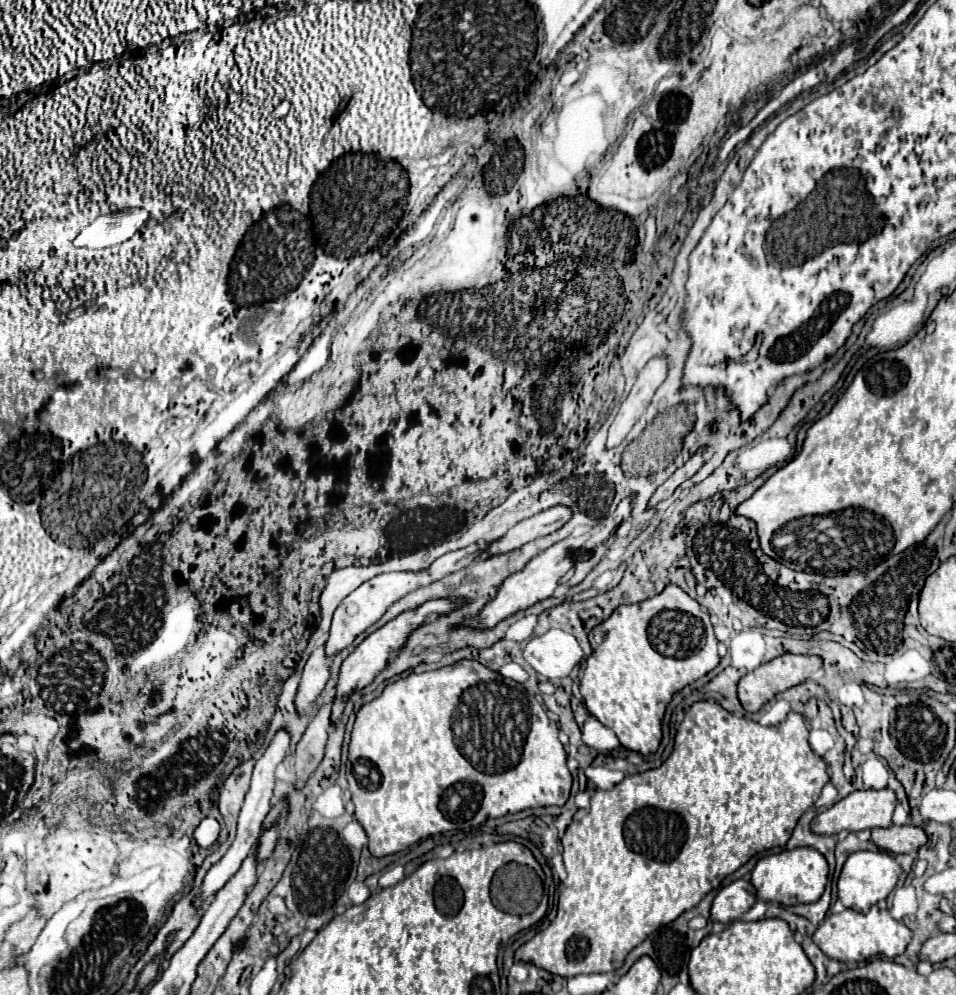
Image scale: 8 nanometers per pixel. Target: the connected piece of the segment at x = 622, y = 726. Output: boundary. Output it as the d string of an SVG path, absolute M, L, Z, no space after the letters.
M668 585L662 593L634 605L620 605L614 613L596 625L590 635L592 655L586 659L584 675L580 679L580 693L586 709L602 725L612 729L620 743L636 753L650 755L658 749L662 739L662 717L672 695L688 683L704 677L720 663L718 639L714 637L710 615L680 587Z

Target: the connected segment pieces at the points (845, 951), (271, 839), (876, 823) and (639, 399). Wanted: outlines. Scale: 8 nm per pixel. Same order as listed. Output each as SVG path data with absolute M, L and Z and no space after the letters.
M874 905L868 913L856 913L852 909L844 909L842 913L832 913L812 935L814 943L822 949L824 955L842 963L860 963L874 955L884 955L888 959L902 955L912 941L912 931L902 923L892 919L888 909L880 909Z
M276 827L264 831L258 841L260 841L260 845L258 845L258 855L260 855L260 861L262 861L262 859L266 859L266 857L272 853L272 849L274 849L274 845L276 845Z
M866 789L866 791L854 791L848 797L834 803L830 809L818 813L810 829L816 835L836 835L840 831L862 831L862 829L874 829L874 827L888 827L892 825L892 813L896 807L896 795L892 789Z
M656 355L638 373L638 379L636 379L630 395L624 399L624 405L620 407L616 419L610 425L608 441L606 441L608 447L620 445L624 441L624 437L628 435L628 431L634 427L634 423L640 419L640 415L646 411L656 389L664 383L664 379L668 375L668 365L670 365L670 357Z

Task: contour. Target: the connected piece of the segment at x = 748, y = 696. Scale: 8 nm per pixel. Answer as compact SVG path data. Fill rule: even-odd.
M784 653L784 655L776 657L776 659L760 665L756 671L748 673L746 677L742 677L740 683L738 683L738 699L740 699L742 707L748 713L758 713L760 707L764 703L768 703L776 693L804 683L820 667L822 667L822 659L816 657L816 655L792 655L792 653Z

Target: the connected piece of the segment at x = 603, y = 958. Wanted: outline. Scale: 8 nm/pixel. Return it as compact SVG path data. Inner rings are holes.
M698 701L694 703L684 721L680 723L676 737L674 737L674 751L672 755L658 767L658 769L650 769L638 775L626 775L622 783L618 783L614 789L608 791L596 791L590 799L590 809L588 813L582 813L582 809L576 811L576 815L572 817L566 833L562 835L562 857L564 857L564 865L566 865L566 881L564 885L560 885L560 895L558 895L558 915L556 919L550 923L548 929L540 931L538 935L534 935L526 945L522 945L516 953L514 959L516 961L524 961L524 963L532 963L552 975L560 975L560 977L576 977L580 973L606 973L606 971L616 971L626 955L638 945L642 943L652 931L672 923L674 919L678 919L684 911L692 909L698 905L698 901L714 887L720 885L720 881L724 877L728 877L730 873L734 873L738 867L742 867L750 857L768 851L772 847L782 847L786 845L786 841L790 839L794 825L798 823L800 815L816 803L816 799L820 797L822 787L830 781L828 773L826 773L826 763L812 753L810 745L808 745L808 727L802 715L798 713L790 713L786 717L786 721L782 721L778 727L762 727L760 723L752 721L752 719L738 719L736 715L728 713L726 709L722 709L718 703L712 701Z

